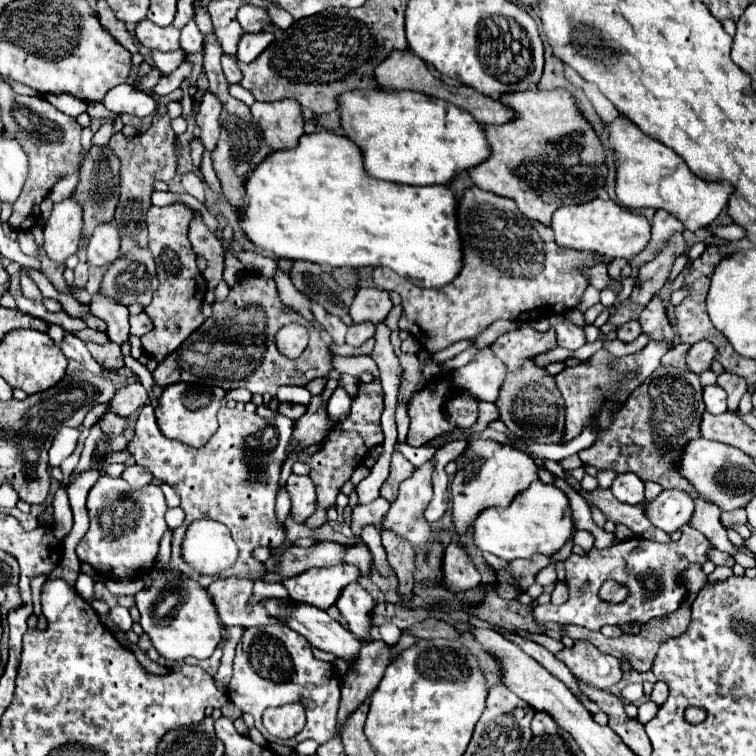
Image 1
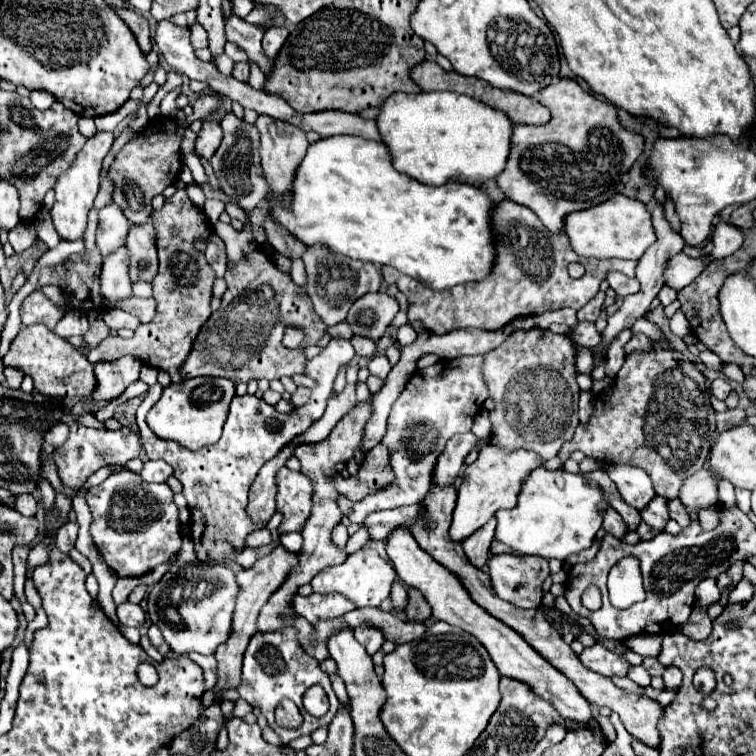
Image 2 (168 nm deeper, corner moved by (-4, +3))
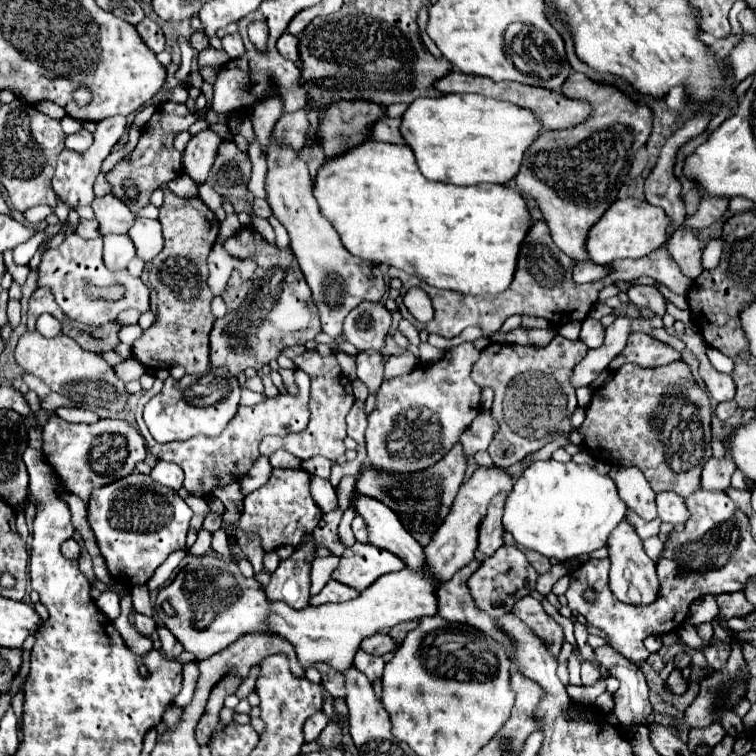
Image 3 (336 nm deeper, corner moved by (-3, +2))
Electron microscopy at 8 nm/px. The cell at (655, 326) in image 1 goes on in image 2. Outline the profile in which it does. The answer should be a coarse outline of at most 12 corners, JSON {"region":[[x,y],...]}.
{"region":[[653,342],[561,446],[677,498],[717,420],[705,376]]}

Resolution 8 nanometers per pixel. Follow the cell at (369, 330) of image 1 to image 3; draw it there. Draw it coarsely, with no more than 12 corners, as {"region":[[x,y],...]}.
{"region":[[358,353],[358,379],[376,393],[384,381],[382,355]]}

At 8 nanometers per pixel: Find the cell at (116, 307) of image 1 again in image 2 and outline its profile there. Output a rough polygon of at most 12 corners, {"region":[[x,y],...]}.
{"region":[[125,248],[103,260],[101,296],[115,308],[131,296]]}

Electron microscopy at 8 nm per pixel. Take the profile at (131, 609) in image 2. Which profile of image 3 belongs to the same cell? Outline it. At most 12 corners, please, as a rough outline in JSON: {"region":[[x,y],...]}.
{"region":[[136,615],[136,629],[150,637],[156,621],[146,615]]}

